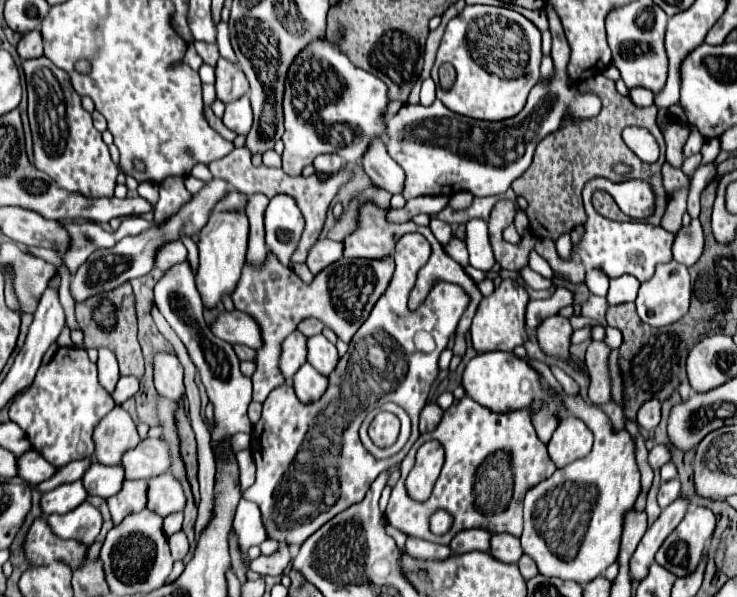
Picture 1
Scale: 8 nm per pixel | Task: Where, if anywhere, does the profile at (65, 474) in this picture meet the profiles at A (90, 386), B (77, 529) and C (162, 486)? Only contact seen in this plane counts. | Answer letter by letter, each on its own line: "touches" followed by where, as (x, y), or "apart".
A: touches (73, 460)
B: apart
C: apart

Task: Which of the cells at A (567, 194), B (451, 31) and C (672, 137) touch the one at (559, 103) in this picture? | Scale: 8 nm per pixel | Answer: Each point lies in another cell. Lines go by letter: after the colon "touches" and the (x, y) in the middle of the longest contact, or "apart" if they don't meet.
A: touches (560, 126)
B: touches (487, 120)
C: apart

